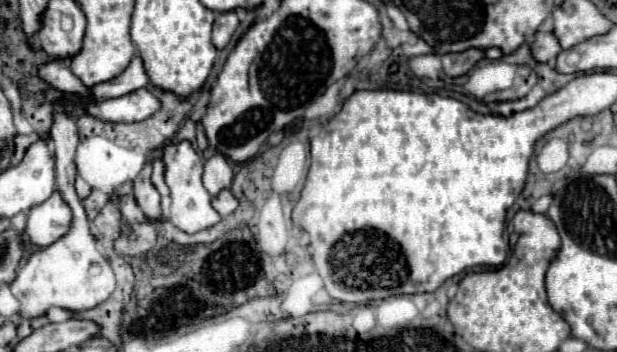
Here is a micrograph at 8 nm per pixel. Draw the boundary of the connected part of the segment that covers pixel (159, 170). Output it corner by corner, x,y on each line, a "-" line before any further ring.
155,158
153,160
153,174
151,174
151,182
153,186
159,190
159,194
163,196
163,202
167,202
167,194
169,194
169,188
165,184
165,164
161,158

